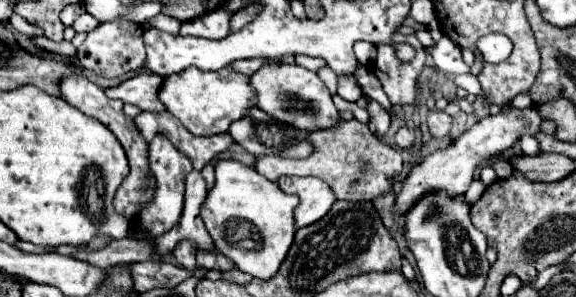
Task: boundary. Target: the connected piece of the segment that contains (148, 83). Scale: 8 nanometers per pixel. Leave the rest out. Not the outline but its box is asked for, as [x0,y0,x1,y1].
[105,72,165,112]

